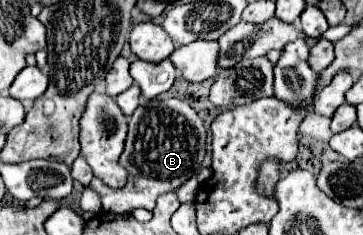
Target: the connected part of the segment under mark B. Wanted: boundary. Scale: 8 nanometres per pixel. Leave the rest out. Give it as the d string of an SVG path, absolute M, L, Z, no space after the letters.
M154 99L144 107L138 107L130 117L126 149L120 157L120 165L128 171L128 185L124 189L110 189L100 179L92 179L90 187L102 199L102 211L124 215L138 207L152 211L156 199L168 191L176 191L192 175L198 173L206 157L206 129L196 113L168 113L168 103Z

